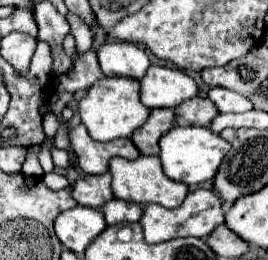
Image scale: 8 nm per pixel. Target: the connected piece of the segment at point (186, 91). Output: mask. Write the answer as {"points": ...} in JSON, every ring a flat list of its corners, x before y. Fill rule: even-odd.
{"points":[[151,65,141,83,141,103,149,109,177,107,197,95,195,81,179,69]]}

